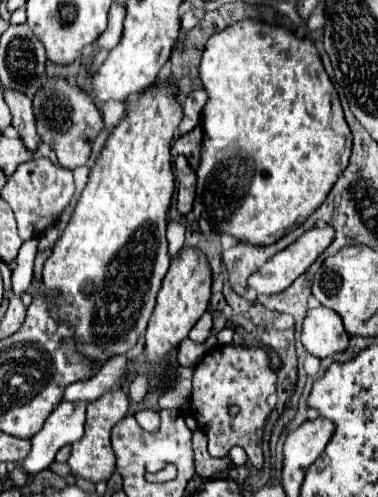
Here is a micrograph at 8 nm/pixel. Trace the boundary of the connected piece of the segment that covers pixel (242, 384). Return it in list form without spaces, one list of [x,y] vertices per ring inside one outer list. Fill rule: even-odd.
[[[215,347],[211,349],[203,361],[197,365],[193,375],[193,393],[191,393],[191,409],[199,423],[199,429],[205,431],[209,439],[209,453],[213,457],[225,457],[231,447],[239,445],[247,451],[253,467],[261,469],[263,451],[255,447],[255,439],[263,437],[263,425],[271,407],[267,405],[267,397],[275,393],[275,373],[269,367],[269,357],[263,349],[247,349],[247,347]],[[237,405],[239,413],[229,417],[227,407]]]

